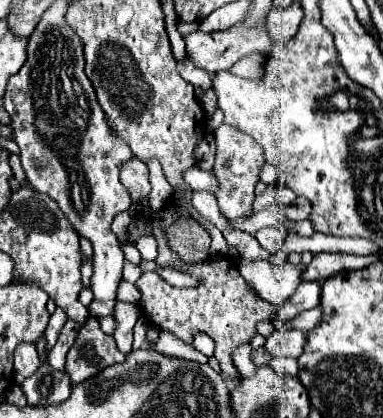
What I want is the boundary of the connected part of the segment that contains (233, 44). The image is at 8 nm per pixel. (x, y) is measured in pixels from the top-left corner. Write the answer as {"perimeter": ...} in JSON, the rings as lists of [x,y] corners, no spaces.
{"perimeter":[[[265,22],[259,28],[245,28],[245,26],[241,28],[241,24],[235,24],[229,30],[211,32],[211,34],[205,34],[205,32],[197,30],[189,36],[183,36],[183,40],[185,40],[185,46],[187,46],[189,60],[197,68],[207,70],[209,74],[215,74],[219,70],[229,70],[237,60],[241,60],[243,56],[247,56],[251,52],[261,52],[261,54],[271,52],[271,40],[267,36],[267,24]]]}

